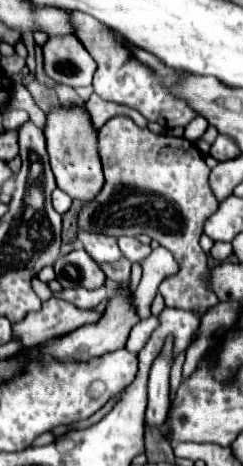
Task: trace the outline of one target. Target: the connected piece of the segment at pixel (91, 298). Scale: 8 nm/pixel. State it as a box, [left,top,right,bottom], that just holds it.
[55,287,105,307]

